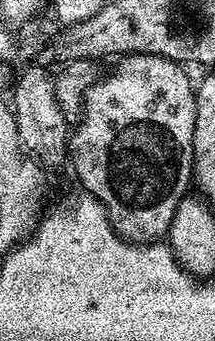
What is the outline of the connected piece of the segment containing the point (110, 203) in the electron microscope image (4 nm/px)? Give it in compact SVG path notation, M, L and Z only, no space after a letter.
M131 54L120 59L116 64L119 65L104 80L103 77L96 79L95 85L87 92L82 121L74 125L69 136L69 164L75 167L75 172L79 175L80 182L83 183L80 184L82 191L87 192L93 198L97 198L97 202L101 202L101 206L107 212L109 222L117 236L120 236L123 240L131 241L132 244L159 242L166 237L177 206L183 201L184 196L188 195L193 184L193 126L197 118L195 88L193 87L193 80L191 84L190 78L187 77L188 69L169 58Z

